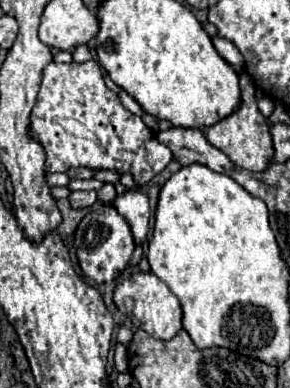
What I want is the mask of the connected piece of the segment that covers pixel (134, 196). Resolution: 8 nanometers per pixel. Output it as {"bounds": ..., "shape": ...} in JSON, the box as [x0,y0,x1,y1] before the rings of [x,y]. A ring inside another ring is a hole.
{"bounds":[113,189,149,241],"shape":[[[141,189],[125,191],[117,195],[113,207],[127,219],[135,241],[145,241],[149,231],[149,197]]]}

